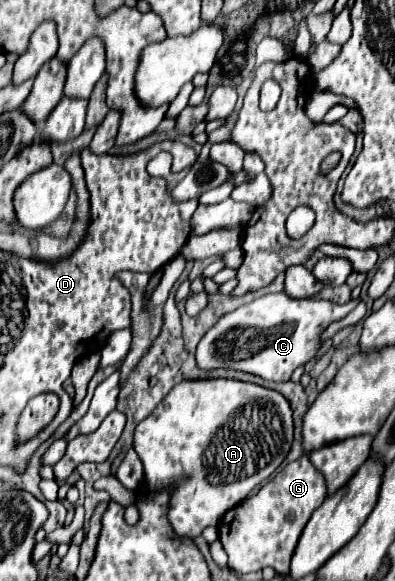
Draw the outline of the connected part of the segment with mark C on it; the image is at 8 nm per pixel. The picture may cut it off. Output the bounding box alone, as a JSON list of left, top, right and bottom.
[196,293,356,381]

